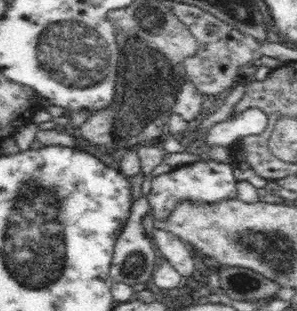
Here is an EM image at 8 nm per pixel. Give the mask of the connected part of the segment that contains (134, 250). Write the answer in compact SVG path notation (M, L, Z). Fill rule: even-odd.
M146 172L145 181L141 186L142 190L144 190L144 195L132 202L130 218L128 218L126 226L124 226L122 232L116 238L113 260L109 272L110 278L115 283L124 282L124 284L128 284L128 286L132 286L135 289L142 288L150 283L154 274L154 264L156 264L156 248L152 246L152 242L146 236L147 232L144 232L144 228L142 228L142 225L145 223L143 217L147 214L147 210L150 207L145 196L150 190L150 182L152 182L154 177L155 172Z

